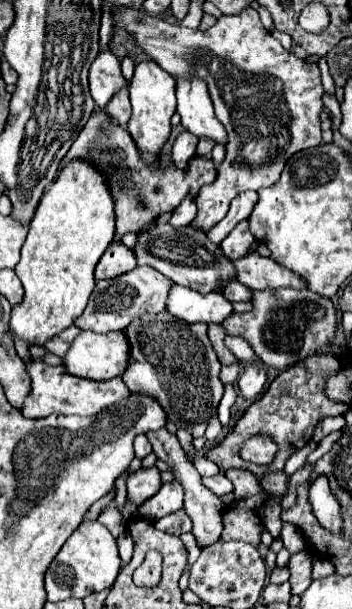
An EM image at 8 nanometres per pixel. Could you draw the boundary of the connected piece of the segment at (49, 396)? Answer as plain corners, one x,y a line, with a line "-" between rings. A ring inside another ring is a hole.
33,361
27,365
27,371
31,375
31,395
25,399
23,415
31,419
47,417
51,413
61,415
97,415
99,411
107,409
107,405
115,405
115,401
121,401
123,397
129,397
131,391
127,385
123,385
121,377
109,379
109,381
91,381
85,377
75,377
67,373
63,367
51,367
43,361

